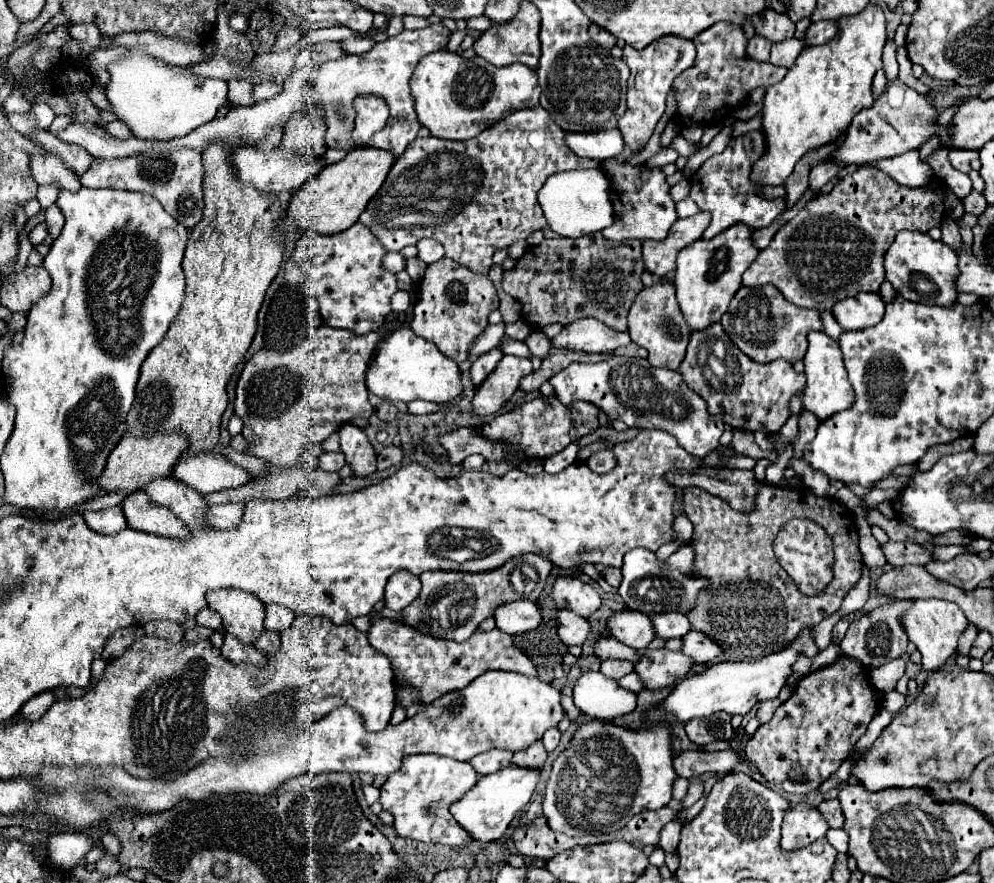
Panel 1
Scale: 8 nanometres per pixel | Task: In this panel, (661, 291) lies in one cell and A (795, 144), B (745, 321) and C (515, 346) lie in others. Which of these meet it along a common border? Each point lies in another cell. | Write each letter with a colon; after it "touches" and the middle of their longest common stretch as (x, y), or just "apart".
A: apart
B: apart
C: apart

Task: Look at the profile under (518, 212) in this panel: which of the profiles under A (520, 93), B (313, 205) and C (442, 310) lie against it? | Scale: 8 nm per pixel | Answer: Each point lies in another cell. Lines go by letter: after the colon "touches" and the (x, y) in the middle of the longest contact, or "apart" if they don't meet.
A: touches (484, 129)
B: touches (378, 188)
C: touches (465, 266)

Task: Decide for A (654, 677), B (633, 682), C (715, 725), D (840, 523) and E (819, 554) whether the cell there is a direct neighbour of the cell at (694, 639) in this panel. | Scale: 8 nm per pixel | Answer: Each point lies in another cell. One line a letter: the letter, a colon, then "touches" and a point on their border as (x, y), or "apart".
A: touches (687, 655)
B: apart
C: apart
D: touches (710, 638)
E: apart

